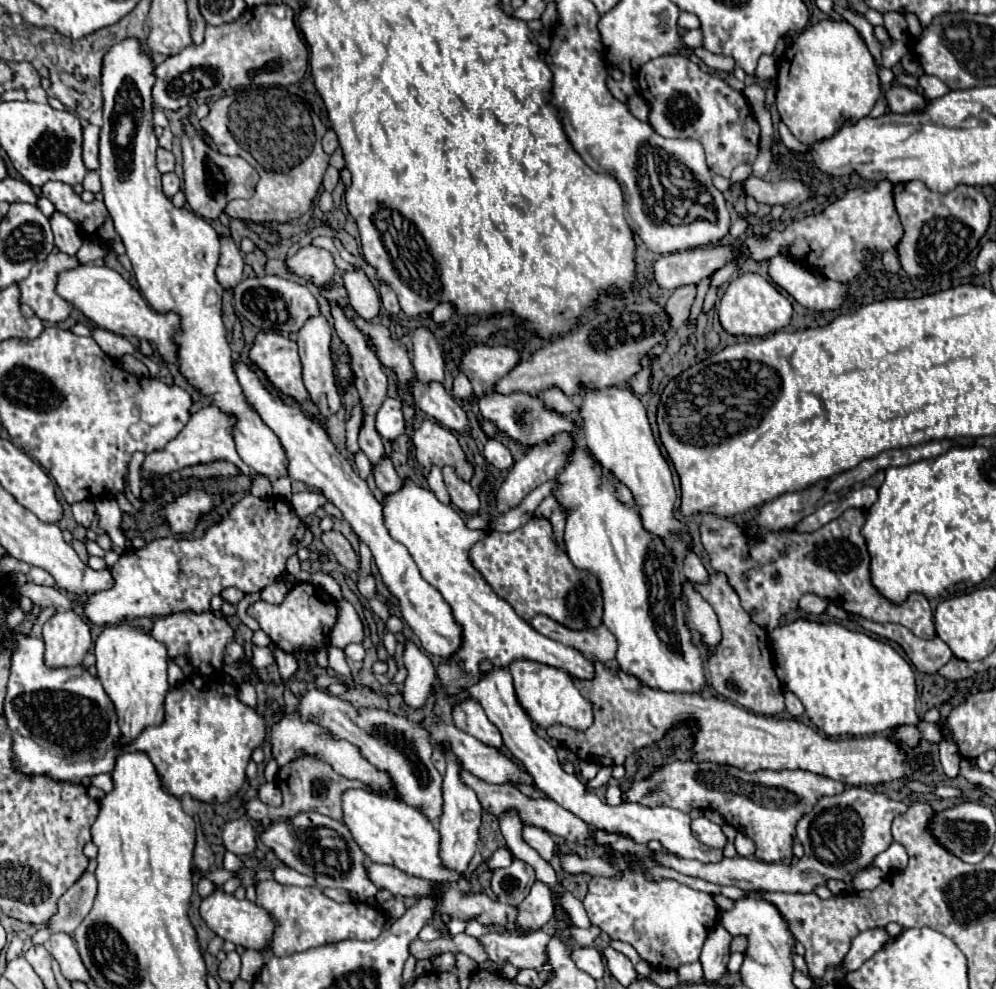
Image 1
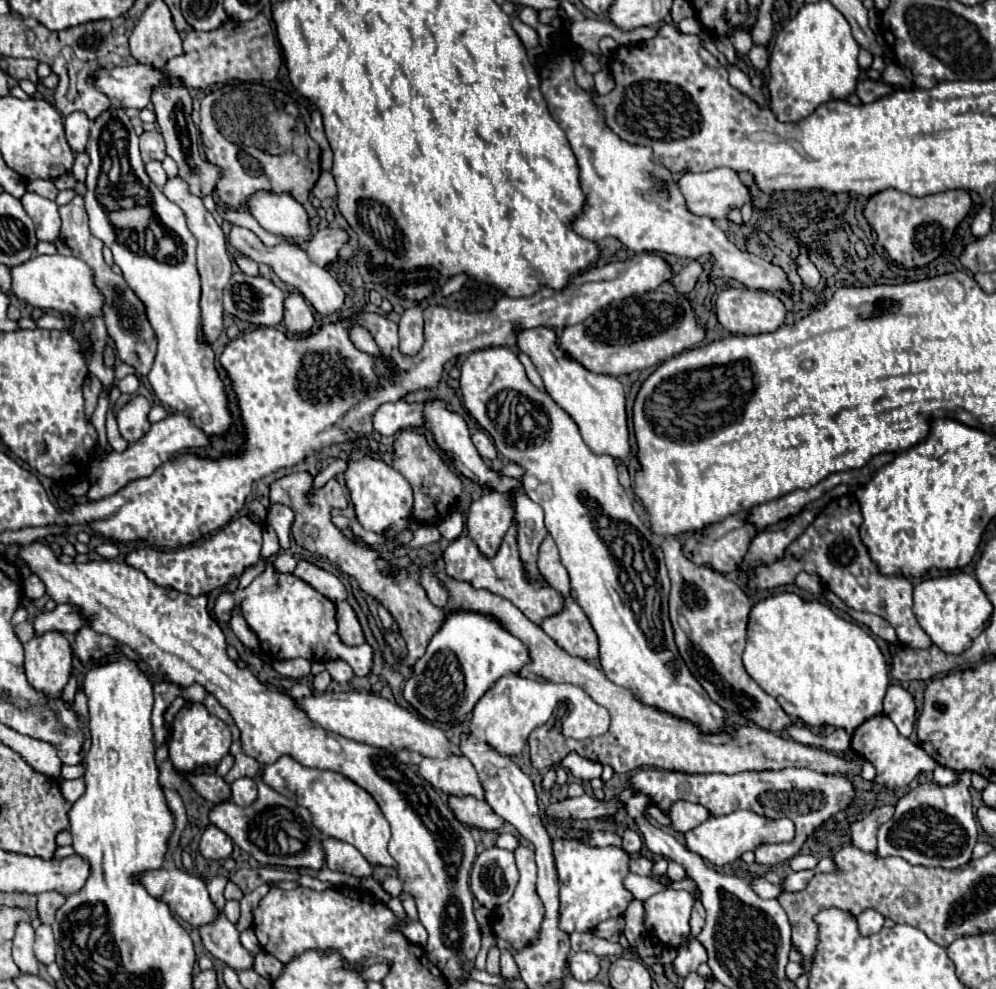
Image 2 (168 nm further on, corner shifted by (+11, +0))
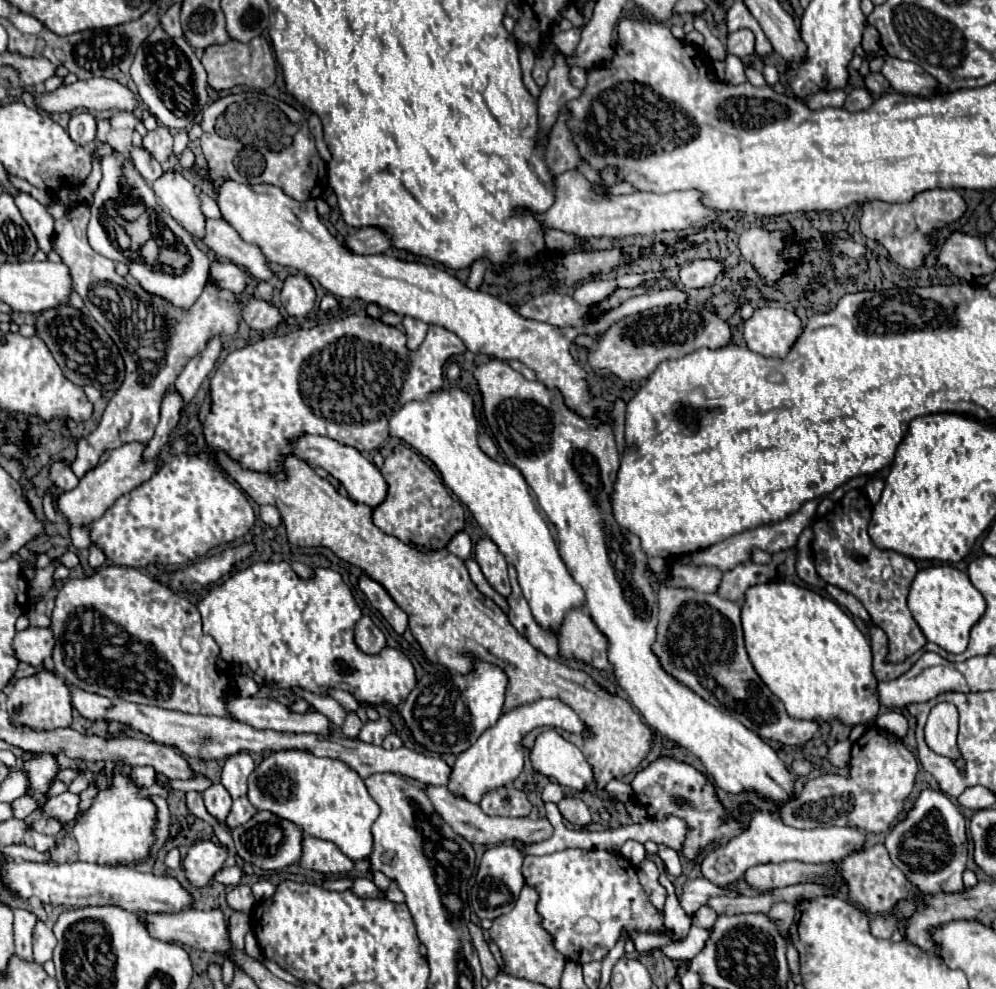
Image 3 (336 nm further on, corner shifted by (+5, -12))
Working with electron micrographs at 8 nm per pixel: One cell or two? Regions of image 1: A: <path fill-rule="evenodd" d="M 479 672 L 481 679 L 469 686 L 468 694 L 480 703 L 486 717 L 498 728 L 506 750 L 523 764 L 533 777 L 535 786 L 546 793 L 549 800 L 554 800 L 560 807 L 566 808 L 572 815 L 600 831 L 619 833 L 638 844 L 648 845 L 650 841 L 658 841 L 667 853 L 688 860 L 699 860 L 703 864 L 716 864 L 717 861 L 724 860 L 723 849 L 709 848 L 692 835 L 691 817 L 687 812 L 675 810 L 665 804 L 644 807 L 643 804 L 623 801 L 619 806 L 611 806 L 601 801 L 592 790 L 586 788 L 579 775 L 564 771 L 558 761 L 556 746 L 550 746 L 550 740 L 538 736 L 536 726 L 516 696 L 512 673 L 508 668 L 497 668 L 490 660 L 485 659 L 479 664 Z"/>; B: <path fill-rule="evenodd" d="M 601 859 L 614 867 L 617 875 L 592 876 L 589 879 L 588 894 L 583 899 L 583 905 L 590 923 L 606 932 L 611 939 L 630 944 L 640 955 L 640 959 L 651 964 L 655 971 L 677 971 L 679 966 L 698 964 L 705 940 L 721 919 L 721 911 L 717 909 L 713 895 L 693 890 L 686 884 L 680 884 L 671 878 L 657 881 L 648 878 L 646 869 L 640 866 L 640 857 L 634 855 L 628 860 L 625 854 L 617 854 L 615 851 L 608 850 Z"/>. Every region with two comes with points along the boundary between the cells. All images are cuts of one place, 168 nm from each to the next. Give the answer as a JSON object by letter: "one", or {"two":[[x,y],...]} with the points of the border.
{"A":"one","B":"one"}

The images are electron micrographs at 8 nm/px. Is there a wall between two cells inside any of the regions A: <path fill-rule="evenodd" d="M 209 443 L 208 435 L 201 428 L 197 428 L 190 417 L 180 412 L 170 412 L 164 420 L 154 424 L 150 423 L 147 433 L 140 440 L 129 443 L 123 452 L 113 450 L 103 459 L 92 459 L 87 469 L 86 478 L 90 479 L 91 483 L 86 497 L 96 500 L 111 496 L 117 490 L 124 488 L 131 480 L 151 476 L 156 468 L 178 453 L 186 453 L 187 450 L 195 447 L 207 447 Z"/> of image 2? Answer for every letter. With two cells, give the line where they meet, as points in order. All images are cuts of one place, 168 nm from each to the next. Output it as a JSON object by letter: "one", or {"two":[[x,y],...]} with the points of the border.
{"A":"one"}

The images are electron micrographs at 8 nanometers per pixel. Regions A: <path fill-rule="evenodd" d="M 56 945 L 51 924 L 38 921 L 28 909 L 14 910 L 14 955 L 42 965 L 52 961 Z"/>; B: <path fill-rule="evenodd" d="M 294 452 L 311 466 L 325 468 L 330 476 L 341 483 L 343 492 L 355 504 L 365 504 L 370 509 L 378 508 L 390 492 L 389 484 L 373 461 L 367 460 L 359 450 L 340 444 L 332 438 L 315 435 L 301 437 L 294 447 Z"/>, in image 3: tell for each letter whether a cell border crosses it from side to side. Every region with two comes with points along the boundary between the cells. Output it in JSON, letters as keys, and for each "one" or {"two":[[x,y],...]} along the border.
{"A":{"two":[[37,920],[32,932],[32,958],[34,961]]},"B":"one"}

